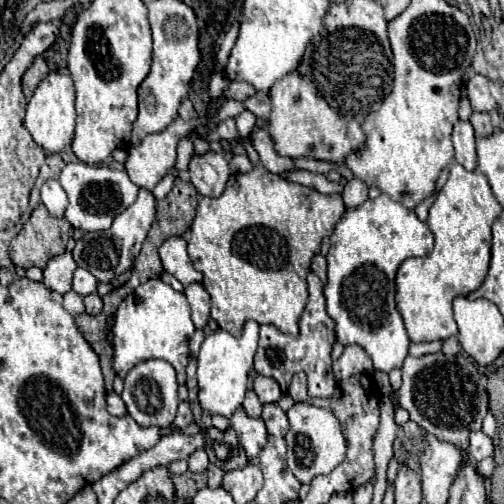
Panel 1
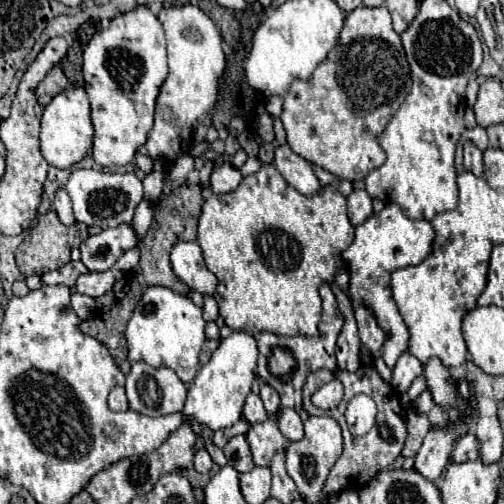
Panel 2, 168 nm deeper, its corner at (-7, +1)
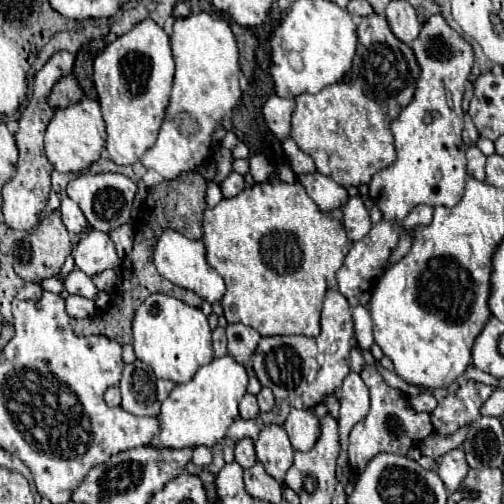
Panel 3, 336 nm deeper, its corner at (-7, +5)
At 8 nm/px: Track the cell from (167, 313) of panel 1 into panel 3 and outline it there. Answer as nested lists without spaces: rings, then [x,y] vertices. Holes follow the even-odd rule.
[[[163,293],[149,295],[135,311],[133,347],[137,359],[147,363],[155,375],[175,383],[187,383],[201,365],[213,359],[211,329],[203,311]]]

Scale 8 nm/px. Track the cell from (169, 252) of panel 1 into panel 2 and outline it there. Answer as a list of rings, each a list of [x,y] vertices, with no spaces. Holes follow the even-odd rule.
[[[181,241],[171,251],[173,273],[189,285],[189,289],[201,295],[213,295],[217,287],[217,277],[207,271],[201,257],[201,247],[195,241]]]

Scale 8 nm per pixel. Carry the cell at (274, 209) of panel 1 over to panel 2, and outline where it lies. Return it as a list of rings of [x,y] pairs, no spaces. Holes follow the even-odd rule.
[[[261,165],[255,175],[243,177],[239,189],[233,193],[213,193],[207,197],[199,217],[197,243],[203,249],[203,259],[209,271],[219,279],[213,297],[219,303],[219,315],[225,319],[225,325],[233,331],[247,331],[249,335],[269,331],[283,337],[317,337],[317,325],[323,311],[319,285],[333,283],[337,269],[345,267],[341,253],[351,245],[355,237],[353,231],[355,229],[349,225],[347,217],[345,197],[337,189],[327,185],[319,195],[305,197],[295,191],[273,165]]]

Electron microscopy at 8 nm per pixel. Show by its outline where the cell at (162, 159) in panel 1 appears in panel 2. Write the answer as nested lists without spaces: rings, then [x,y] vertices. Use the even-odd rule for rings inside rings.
[[[155,159],[155,171],[145,177],[143,189],[145,189],[145,195],[143,195],[145,201],[155,203],[161,197],[163,193],[163,161],[161,159]]]

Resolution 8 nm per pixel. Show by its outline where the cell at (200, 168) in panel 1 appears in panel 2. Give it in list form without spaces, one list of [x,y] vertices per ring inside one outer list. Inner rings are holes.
[[[223,163],[211,173],[211,191],[213,193],[231,193],[241,183],[241,173],[231,163]]]

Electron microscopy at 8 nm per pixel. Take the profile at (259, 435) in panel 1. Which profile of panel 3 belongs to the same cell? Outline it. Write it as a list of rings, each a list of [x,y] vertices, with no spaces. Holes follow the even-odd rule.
[[[281,425],[263,427],[255,441],[255,453],[257,459],[263,463],[265,471],[279,483],[283,483],[283,475],[287,467],[291,467],[293,459],[293,447],[285,429]]]

